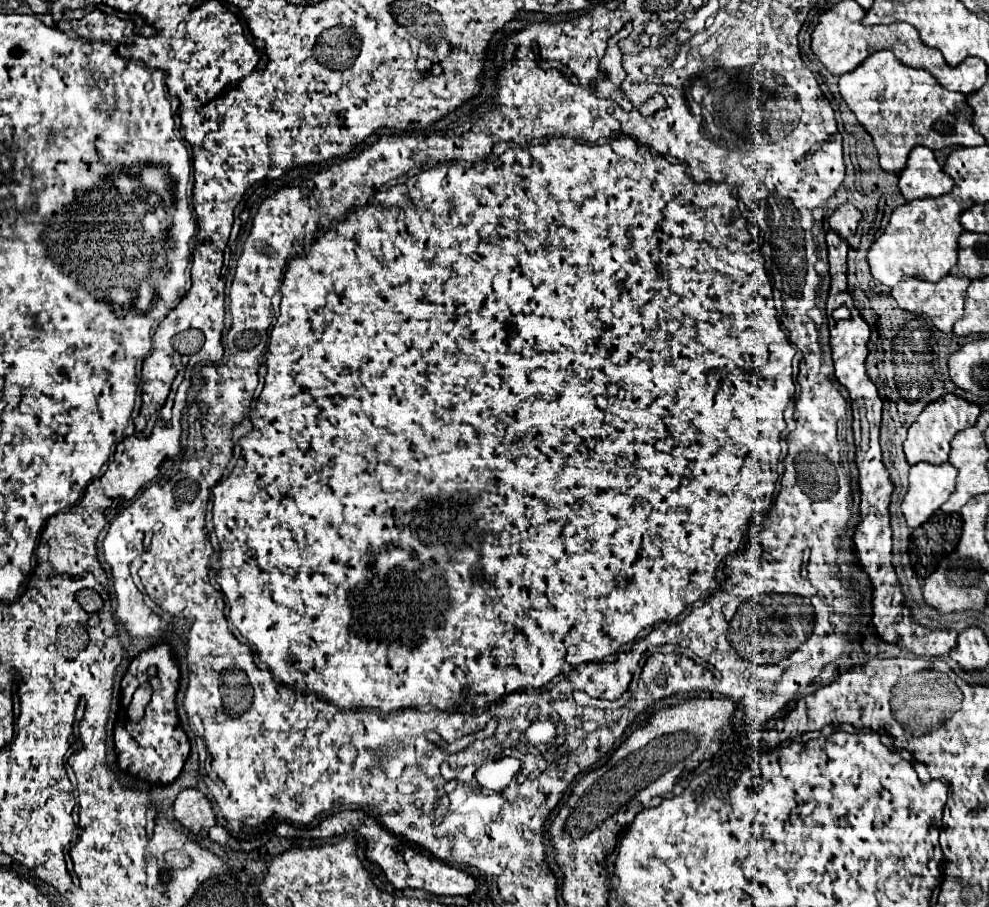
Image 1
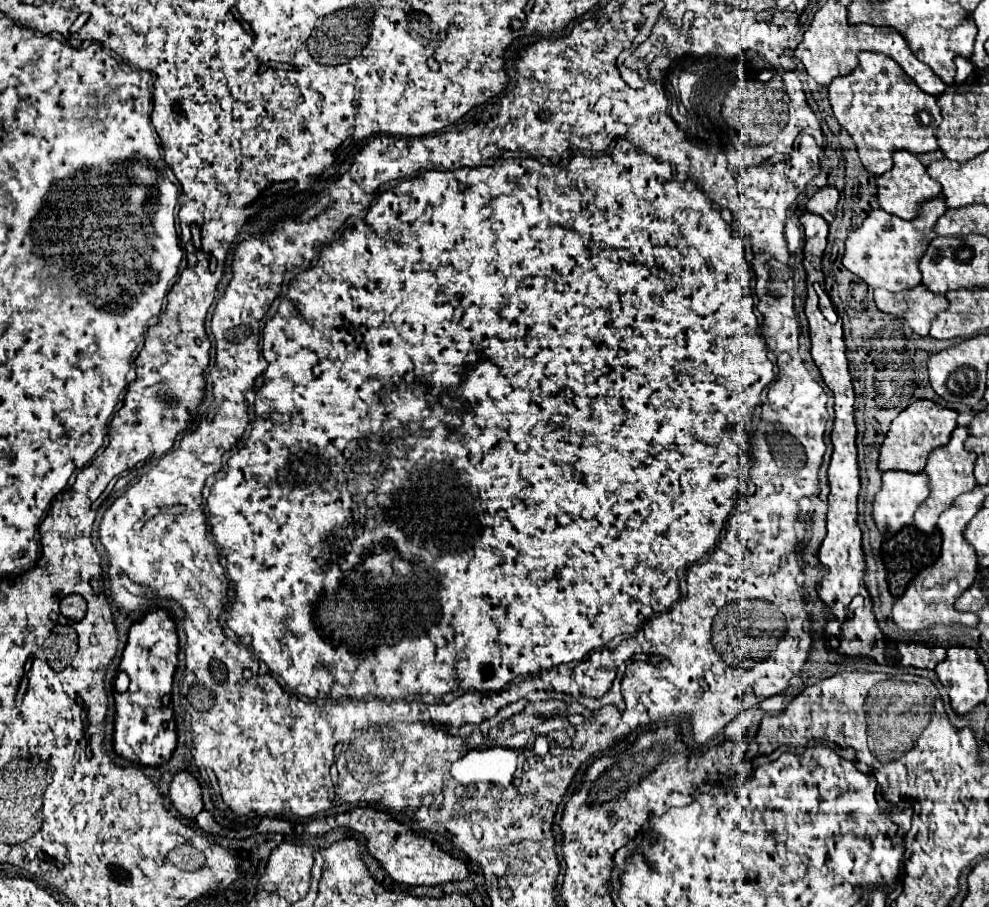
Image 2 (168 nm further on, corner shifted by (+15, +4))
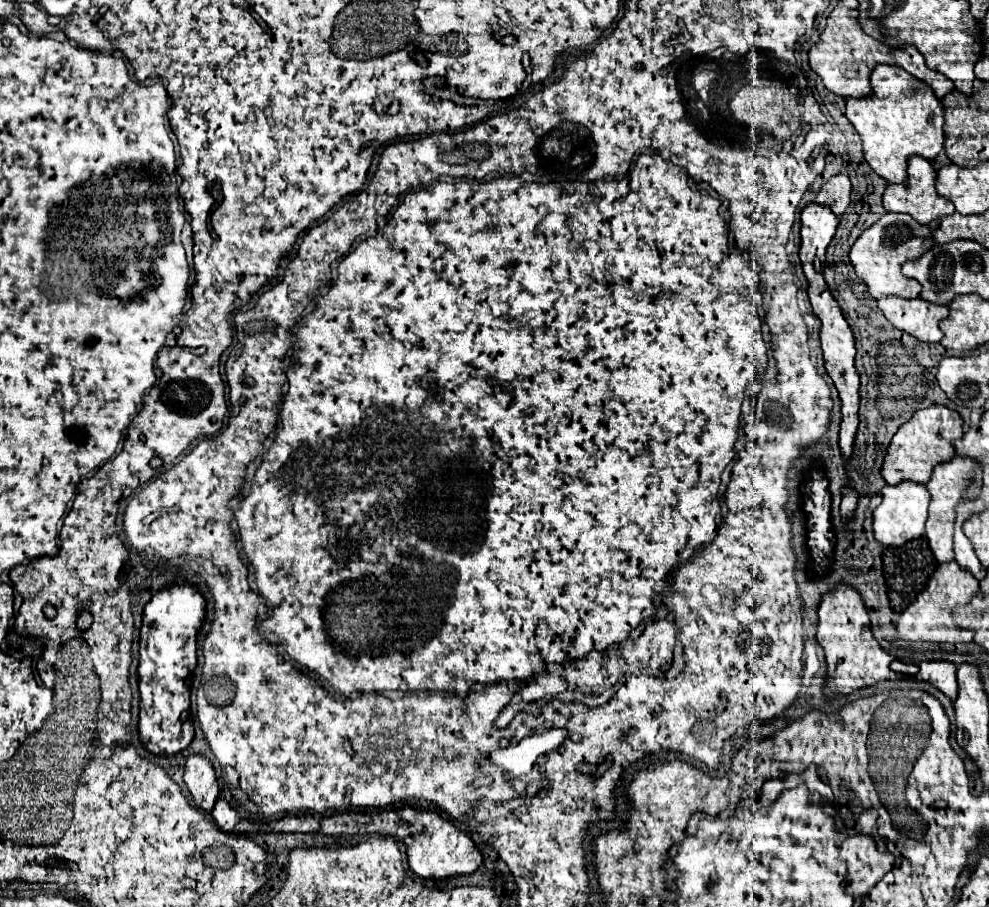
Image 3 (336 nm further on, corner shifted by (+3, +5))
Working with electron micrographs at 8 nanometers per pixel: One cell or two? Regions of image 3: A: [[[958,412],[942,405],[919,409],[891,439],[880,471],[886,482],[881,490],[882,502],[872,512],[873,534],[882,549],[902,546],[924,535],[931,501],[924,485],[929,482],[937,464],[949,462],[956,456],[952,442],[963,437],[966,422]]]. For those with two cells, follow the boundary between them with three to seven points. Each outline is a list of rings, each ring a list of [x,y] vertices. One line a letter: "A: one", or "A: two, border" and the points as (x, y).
A: two, border (886, 485), (893, 485), (905, 480), (923, 485)

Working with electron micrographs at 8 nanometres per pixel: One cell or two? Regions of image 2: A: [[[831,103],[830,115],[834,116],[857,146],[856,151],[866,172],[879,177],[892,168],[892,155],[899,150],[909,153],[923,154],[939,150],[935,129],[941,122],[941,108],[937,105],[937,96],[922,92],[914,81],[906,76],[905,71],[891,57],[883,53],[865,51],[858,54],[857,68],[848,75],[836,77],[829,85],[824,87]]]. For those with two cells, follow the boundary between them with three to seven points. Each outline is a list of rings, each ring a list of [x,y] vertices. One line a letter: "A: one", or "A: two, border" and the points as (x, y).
A: one

